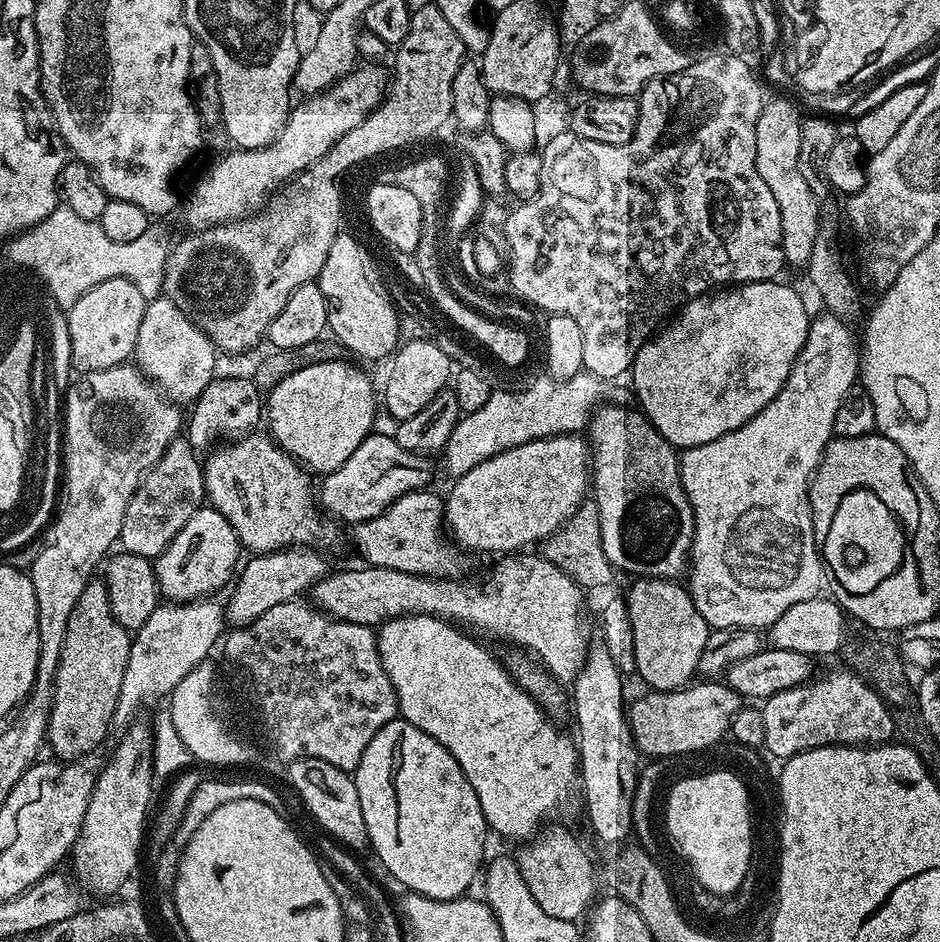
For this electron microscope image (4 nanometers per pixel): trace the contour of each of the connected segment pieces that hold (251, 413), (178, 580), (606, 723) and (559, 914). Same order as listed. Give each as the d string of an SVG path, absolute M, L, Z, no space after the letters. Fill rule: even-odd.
M215 377L191 405L190 415L186 420L186 439L193 450L198 454L204 454L217 443L216 436L228 436L224 438L246 436L259 425L256 424L259 420L261 423L262 392L253 379ZM198 407L200 407L200 428L198 428Z
M202 506L192 515L190 522L178 530L162 555L155 557L161 597L172 602L201 601L216 594L219 588L227 589L237 571L240 554L242 556L242 547L234 526L230 526L216 508Z
M596 642L589 647L582 670L570 684L570 712L576 715L578 784L584 787L588 822L602 843L615 846L623 845L627 841L624 839L633 835L632 807L638 779L638 749L628 725L624 680L618 666L614 666L614 658L610 658L610 650Z
M551 824L541 827L531 839L521 843L520 853L515 853L514 859L526 886L530 886L530 894L534 894L534 902L538 902L538 906L542 906L550 918L576 922L580 915L583 917L589 911L593 903L596 868L587 850L580 845L579 838L570 829L560 824Z

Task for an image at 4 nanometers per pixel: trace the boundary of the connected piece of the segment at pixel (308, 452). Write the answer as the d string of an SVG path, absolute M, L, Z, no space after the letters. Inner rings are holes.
M343 358L317 364L306 363L303 368L294 370L273 385L266 396L267 431L293 460L313 473L327 474L338 470L338 466L342 466L342 462L346 462L346 458L350 458L350 454L354 454L354 450L358 450L358 446L362 446L362 442L373 431L376 408L378 412L377 389L376 392L372 389L372 380L362 369L347 362Z

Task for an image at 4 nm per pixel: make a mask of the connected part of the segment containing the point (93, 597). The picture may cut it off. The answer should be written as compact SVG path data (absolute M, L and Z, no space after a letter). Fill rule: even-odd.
M102 582L88 584L86 590L82 590L66 626L66 642L58 662L48 719L46 740L50 748L52 744L61 761L95 753L110 733L131 644L132 636L128 629L112 616L106 586Z

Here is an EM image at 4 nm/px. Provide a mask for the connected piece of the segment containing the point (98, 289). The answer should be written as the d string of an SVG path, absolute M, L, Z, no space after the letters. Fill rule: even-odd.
M122 277L110 278L82 294L66 312L73 369L97 372L125 363L136 351L145 303L137 286Z

